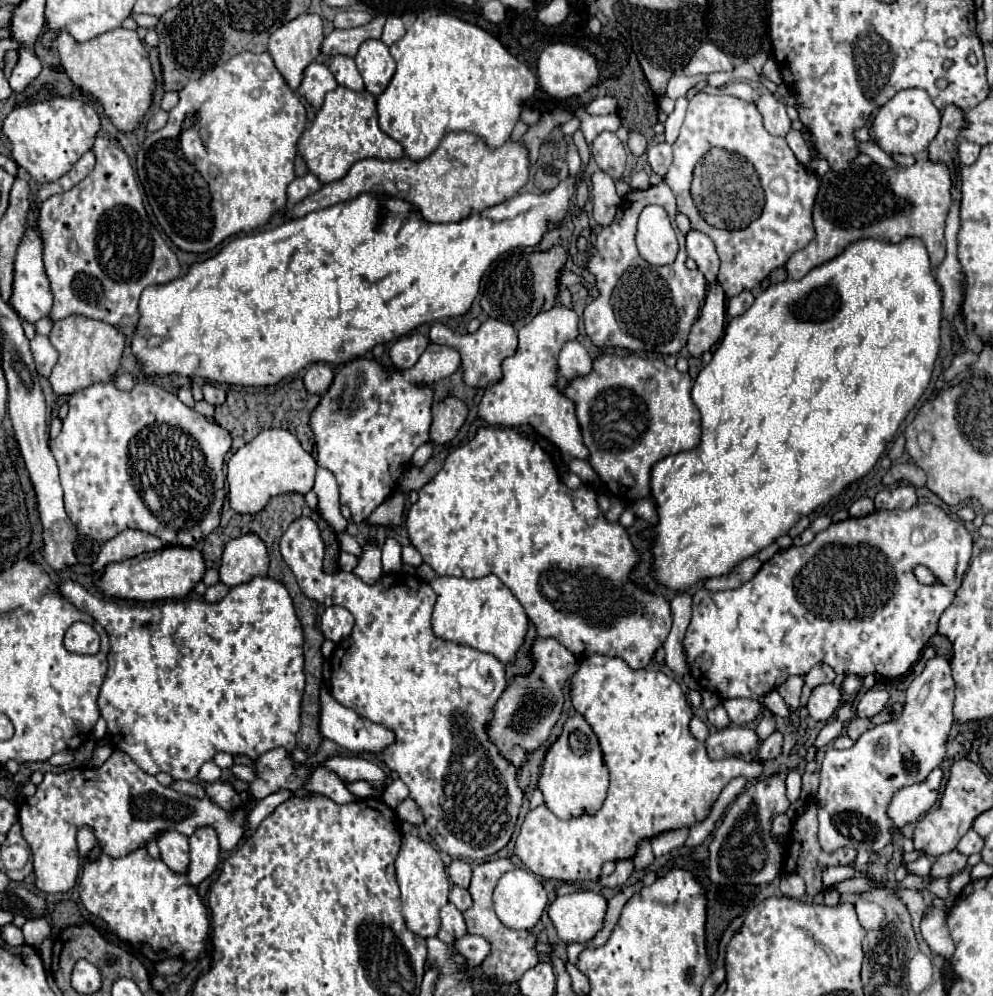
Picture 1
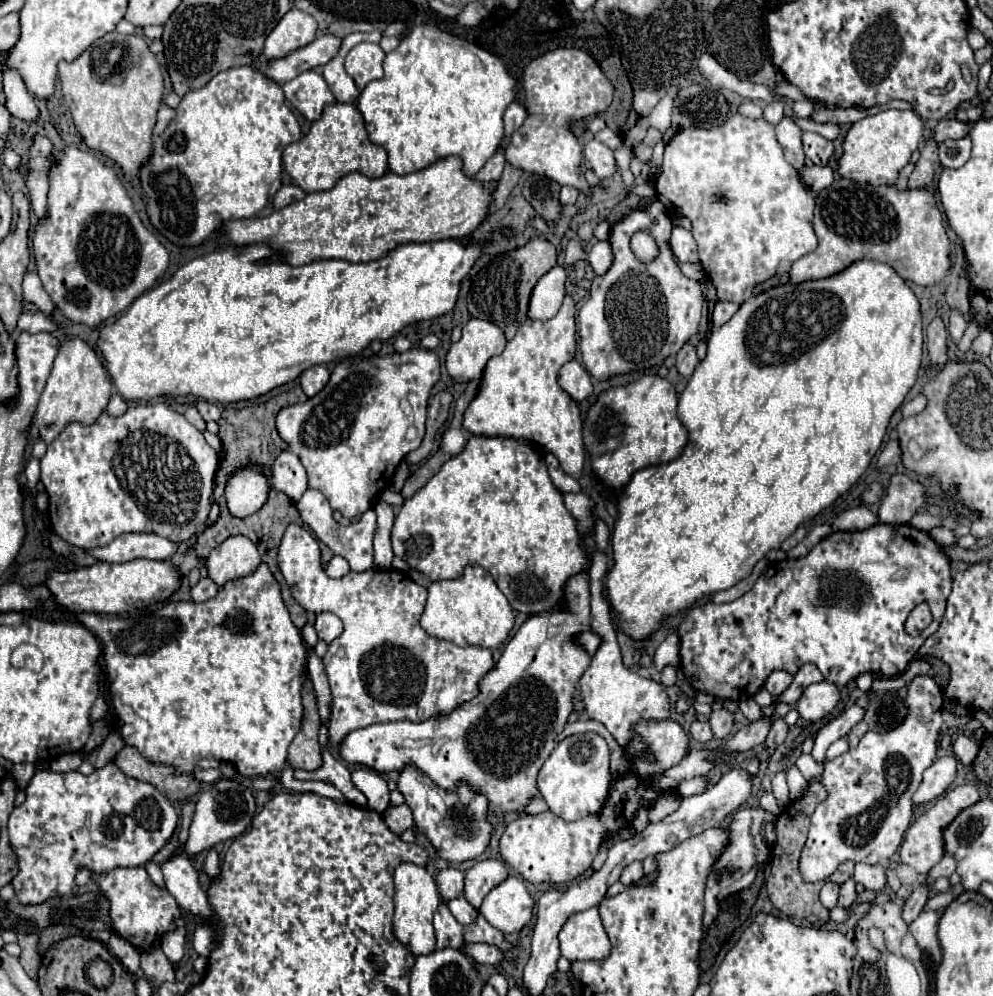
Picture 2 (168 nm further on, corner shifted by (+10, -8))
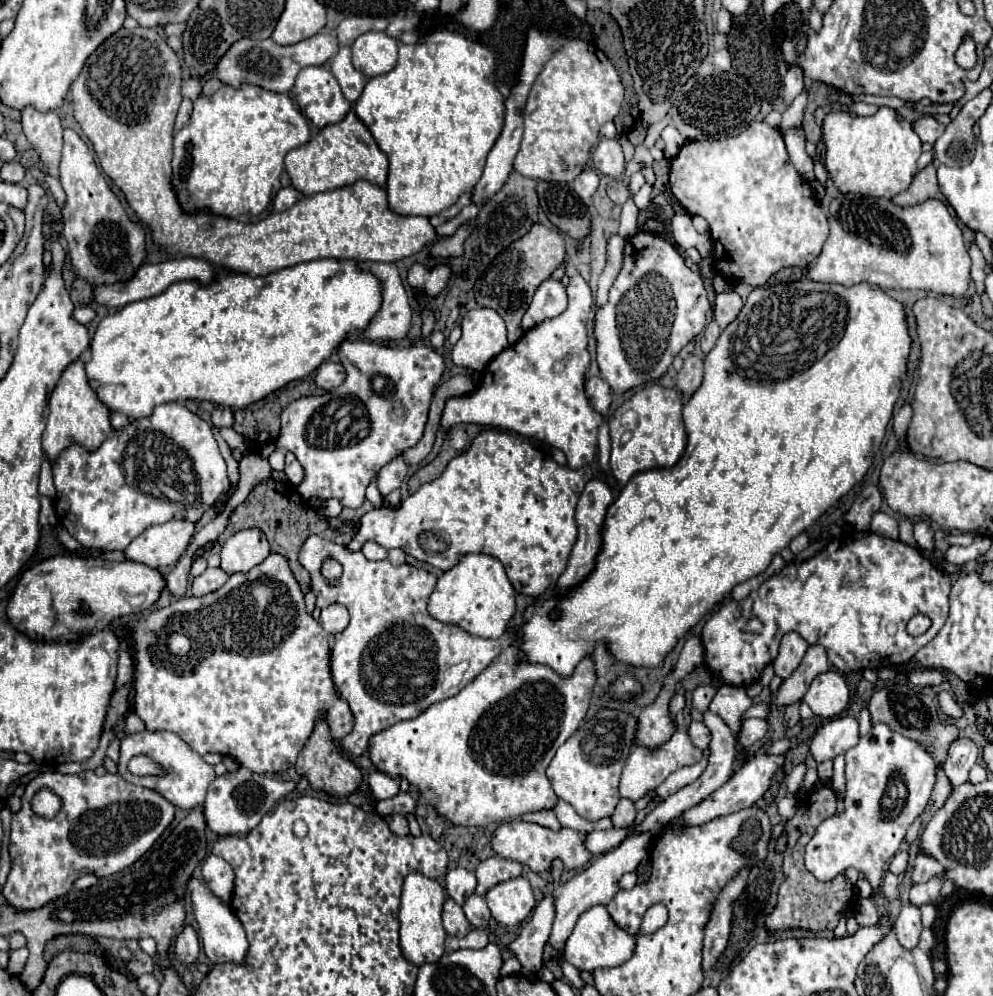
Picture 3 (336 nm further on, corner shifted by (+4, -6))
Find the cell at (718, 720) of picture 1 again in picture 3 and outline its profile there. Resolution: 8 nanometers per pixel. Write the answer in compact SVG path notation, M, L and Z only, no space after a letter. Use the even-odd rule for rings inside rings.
M691 721L689 725L689 737L691 737L691 743L697 747L697 749L707 749L709 741L711 741L711 735L709 735L709 729L701 723L701 721Z

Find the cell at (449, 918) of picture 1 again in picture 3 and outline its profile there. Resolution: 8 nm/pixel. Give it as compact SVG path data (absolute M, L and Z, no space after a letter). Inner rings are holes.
M451 897L443 905L443 927L447 935L455 935L455 937L465 937L471 929L471 923L467 921L463 909Z

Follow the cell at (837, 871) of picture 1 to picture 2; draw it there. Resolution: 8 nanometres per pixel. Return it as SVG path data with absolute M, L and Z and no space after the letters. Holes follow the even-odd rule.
M825 881L821 887L821 903L829 909L829 907L837 905L837 895L839 895L839 883Z

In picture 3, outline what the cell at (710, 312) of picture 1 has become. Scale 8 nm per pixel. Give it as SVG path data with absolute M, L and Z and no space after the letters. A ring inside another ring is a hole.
M689 355L683 363L683 369L677 375L677 387L685 395L693 395L703 381L703 359L699 355Z

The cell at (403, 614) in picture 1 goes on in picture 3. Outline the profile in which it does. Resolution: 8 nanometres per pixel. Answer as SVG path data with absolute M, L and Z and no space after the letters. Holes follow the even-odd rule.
M309 535L301 547L299 561L311 575L311 589L317 601L341 603L351 615L351 623L337 635L337 643L331 651L331 673L355 715L353 731L341 739L341 745L353 757L368 751L373 733L403 719L413 719L429 705L457 695L501 653L501 643L497 639L471 635L461 627L441 623L427 613L425 605L437 583L437 577L427 569L407 563L395 567L387 559L369 561L361 551L351 551L349 547L319 535ZM325 557L335 557L343 565L343 577L337 587L327 585L321 575ZM463 659L469 661L469 671L465 673L461 687L453 687L445 693L441 689L443 671Z

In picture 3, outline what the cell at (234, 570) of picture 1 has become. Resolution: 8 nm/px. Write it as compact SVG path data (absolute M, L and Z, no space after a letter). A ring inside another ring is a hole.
M243 529L229 537L221 551L221 569L229 575L249 571L269 555L269 543L261 529Z

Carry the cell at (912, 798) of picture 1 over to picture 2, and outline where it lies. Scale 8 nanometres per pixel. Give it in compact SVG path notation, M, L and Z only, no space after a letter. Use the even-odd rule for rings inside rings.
M941 757L937 759L925 773L919 789L913 795L913 805L925 805L933 799L937 799L953 781L957 775L957 759L955 757Z

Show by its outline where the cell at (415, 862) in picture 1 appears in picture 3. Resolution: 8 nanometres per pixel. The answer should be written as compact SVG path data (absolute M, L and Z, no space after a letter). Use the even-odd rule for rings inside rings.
M409 873L403 883L403 893L401 893L401 909L399 909L399 935L401 935L401 951L403 957L413 963L413 965L425 965L439 961L443 951L445 951L445 929L441 925L441 909L445 901L445 889L441 887L439 881L429 879L421 873Z

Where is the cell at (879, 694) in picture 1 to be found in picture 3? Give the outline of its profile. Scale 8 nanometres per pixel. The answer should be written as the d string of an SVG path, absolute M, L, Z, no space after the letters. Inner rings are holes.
M851 715L827 721L811 741L811 755L817 763L833 761L859 741L859 723Z

